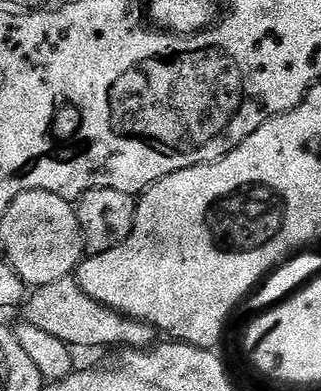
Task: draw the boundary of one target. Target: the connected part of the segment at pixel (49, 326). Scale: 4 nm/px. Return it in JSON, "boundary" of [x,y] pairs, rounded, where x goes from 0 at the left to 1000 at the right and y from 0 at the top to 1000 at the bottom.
{"boundary":[[[234,708],[106,737],[81,757],[81,785],[81,824],[100,826],[115,841],[140,841],[140,852],[202,872],[234,893],[243,887],[458,893],[486,875],[489,847],[474,829],[442,816],[414,816],[405,806],[383,806],[346,785],[305,775],[277,749],[252,739],[243,711]]]}

